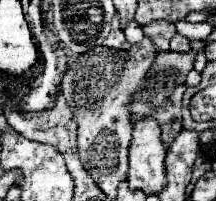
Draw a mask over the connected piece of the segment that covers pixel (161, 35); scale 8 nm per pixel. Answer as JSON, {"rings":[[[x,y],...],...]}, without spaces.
{"rings":[[[155,20],[147,26],[143,26],[143,34],[153,40],[157,50],[169,50],[169,40],[177,34],[177,30],[175,30],[173,24],[169,26],[163,20]]]}

